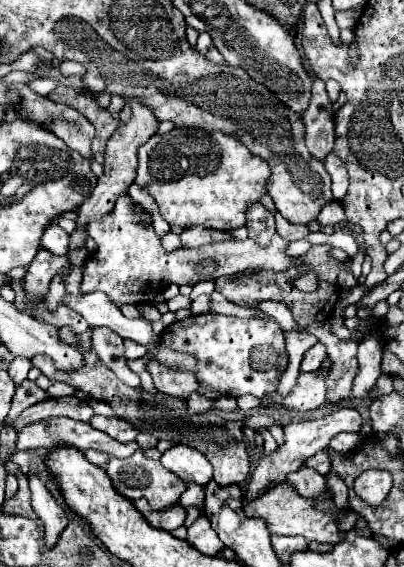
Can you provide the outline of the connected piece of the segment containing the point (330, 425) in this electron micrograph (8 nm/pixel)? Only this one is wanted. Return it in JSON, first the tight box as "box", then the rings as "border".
{"box":[247,409,363,501],"border":[[[337,409],[335,413],[323,417],[323,419],[317,419],[317,421],[305,421],[305,423],[291,423],[287,425],[283,431],[285,431],[285,445],[279,447],[273,455],[263,455],[253,473],[251,473],[251,481],[249,481],[249,487],[247,487],[247,501],[251,499],[257,499],[257,495],[263,495],[265,491],[269,491],[273,485],[279,485],[285,481],[287,473],[299,469],[303,465],[305,459],[309,459],[311,455],[315,455],[319,449],[325,449],[329,439],[335,437],[337,433],[341,431],[349,431],[349,433],[359,433],[361,431],[361,425],[363,425],[363,417],[359,411],[355,409]]]}

